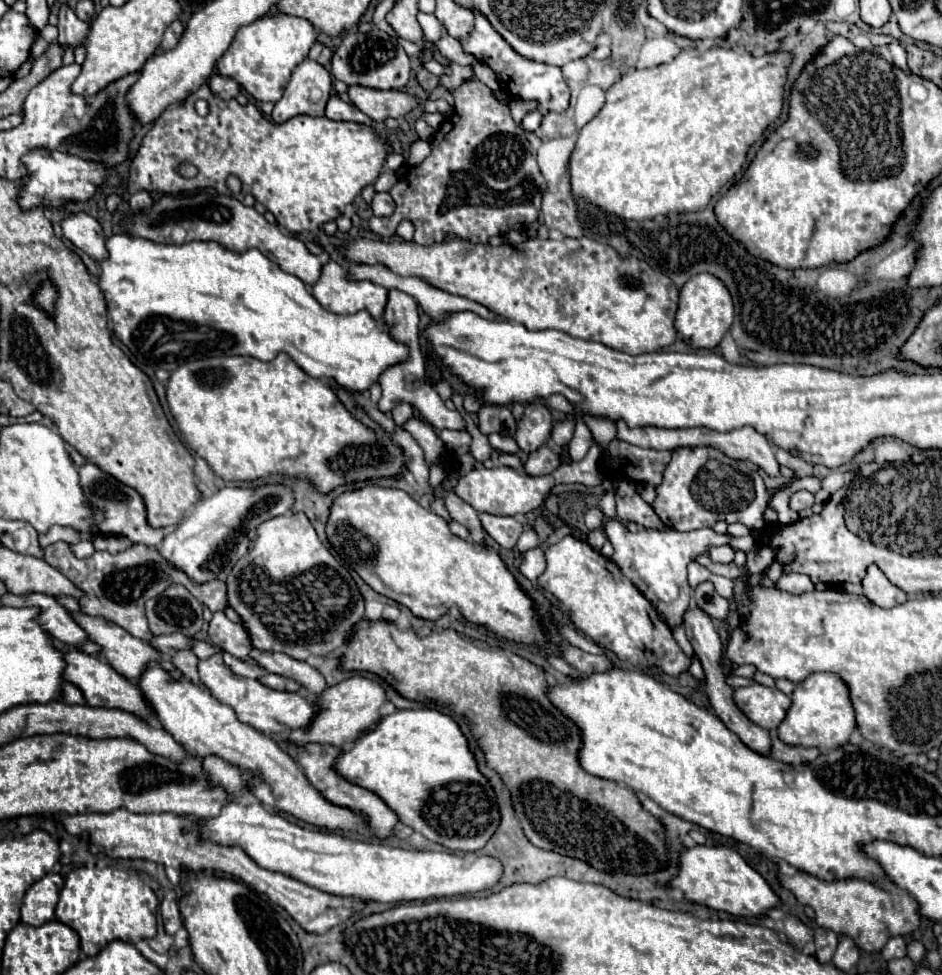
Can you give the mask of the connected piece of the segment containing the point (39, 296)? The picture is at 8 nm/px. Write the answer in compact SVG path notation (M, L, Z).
M46 281L46 283L38 289L38 293L34 295L34 303L36 303L38 307L42 307L44 311L52 313L52 311L54 311L54 301L56 301L56 297L58 297L56 289L52 287L52 283Z

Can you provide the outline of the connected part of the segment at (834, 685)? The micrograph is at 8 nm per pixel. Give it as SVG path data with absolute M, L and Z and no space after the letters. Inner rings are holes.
M812 673L806 681L798 683L796 691L792 693L792 707L778 727L778 737L788 745L830 751L844 745L854 729L854 707L850 705L850 689L846 689L846 683L832 673Z

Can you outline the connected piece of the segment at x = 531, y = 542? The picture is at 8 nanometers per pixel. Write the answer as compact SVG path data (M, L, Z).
M526 531L526 533L522 533L520 535L520 539L518 539L518 543L516 543L516 551L520 551L520 553L524 553L524 551L528 551L528 549L532 549L532 547L536 547L536 543L538 543L538 537L536 537L536 533L534 531Z

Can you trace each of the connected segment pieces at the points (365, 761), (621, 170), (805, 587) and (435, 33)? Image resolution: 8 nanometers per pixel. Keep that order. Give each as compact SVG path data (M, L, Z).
M404 709L386 715L372 733L360 737L350 751L344 751L334 767L350 783L376 793L404 825L452 851L478 851L498 829L500 809L494 787L480 773L458 723L436 709Z
M714 47L708 51L698 51L698 49L686 49L680 51L680 55L666 65L658 65L652 69L632 69L620 81L616 81L608 91L606 91L606 103L600 109L600 113L578 133L576 147L570 155L570 181L572 181L572 193L576 197L584 197L586 201L598 205L600 209L620 215L624 219L652 219L656 215L668 215L672 211L700 211L704 209L714 195L720 193L720 189L734 179L734 175L742 169L746 161L748 149L764 135L764 131L780 117L782 105L784 105L784 83L788 77L788 69L792 65L792 53L784 51L774 51L774 53L764 53L764 55L754 55L752 51L738 53L734 49L724 49L724 47Z
M790 573L790 575L782 575L780 581L776 583L778 589L786 591L786 593L792 593L792 595L802 595L802 593L808 593L808 591L814 591L814 583L810 581L810 577L806 575L800 575L800 573Z
M418 13L418 23L424 29L424 35L428 41L440 41L442 37L446 37L446 27L436 19L436 15L426 15L426 13Z

